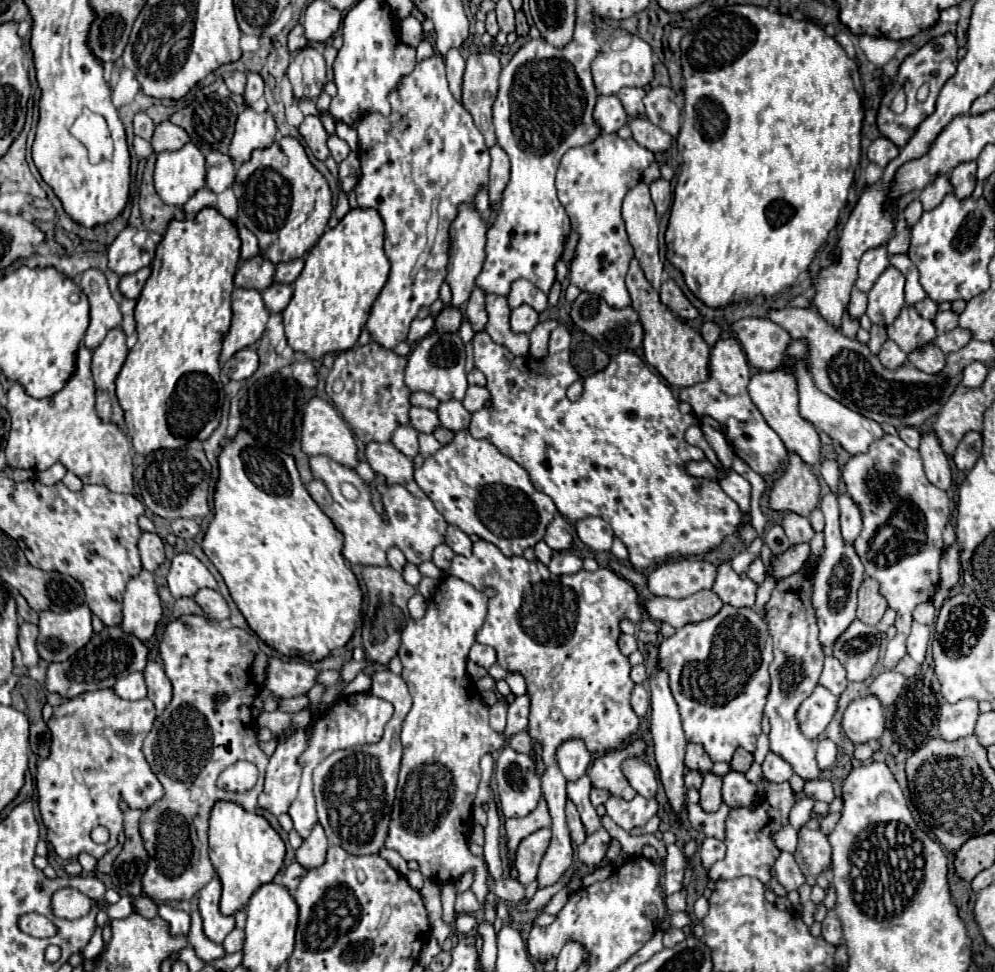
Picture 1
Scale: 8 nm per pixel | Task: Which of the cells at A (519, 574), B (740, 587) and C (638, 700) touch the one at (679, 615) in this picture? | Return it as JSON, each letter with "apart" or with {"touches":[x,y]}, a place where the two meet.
{"A":{"touches":[642,608]},"B":{"touches":[718,596]},"C":"apart"}

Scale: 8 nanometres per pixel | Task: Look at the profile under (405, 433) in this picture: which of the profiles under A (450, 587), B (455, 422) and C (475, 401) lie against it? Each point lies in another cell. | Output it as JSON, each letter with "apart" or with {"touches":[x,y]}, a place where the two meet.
{"A":"apart","B":"apart","C":"apart"}

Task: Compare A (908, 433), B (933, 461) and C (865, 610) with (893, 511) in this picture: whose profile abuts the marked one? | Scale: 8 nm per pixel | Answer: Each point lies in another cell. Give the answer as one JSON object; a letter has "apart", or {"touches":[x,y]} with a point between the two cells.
{"A":{"touches":[906,443]},"B":{"touches":[926,474]},"C":{"touches":[878,588]}}

